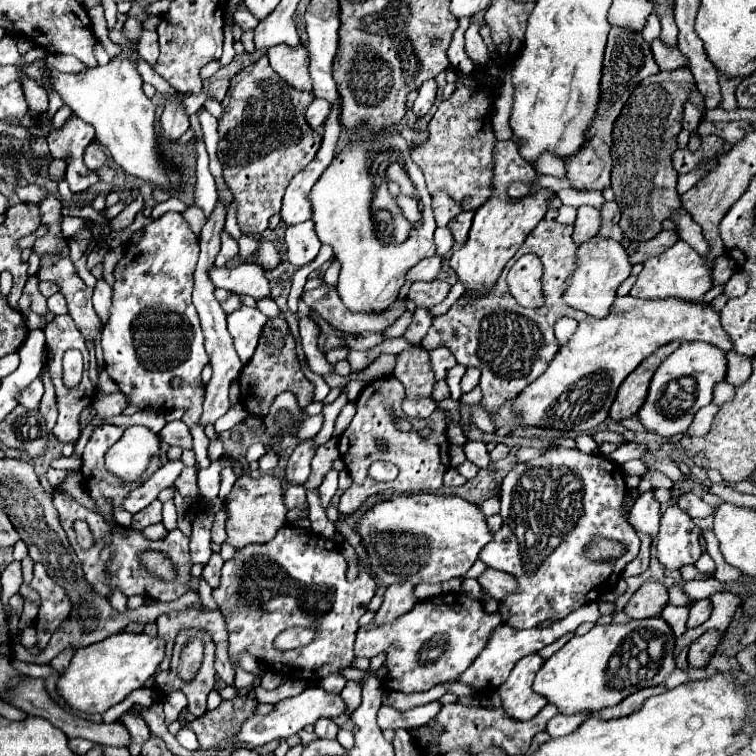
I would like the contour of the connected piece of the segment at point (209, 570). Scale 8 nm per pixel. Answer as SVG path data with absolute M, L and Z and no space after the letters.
M213 553L211 555L211 561L205 565L205 569L203 569L203 577L205 577L205 581L209 583L209 587L217 587L219 585L219 573L221 573L221 567L223 567L223 557L219 555L219 553Z

